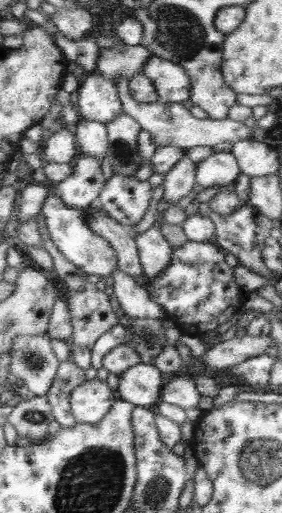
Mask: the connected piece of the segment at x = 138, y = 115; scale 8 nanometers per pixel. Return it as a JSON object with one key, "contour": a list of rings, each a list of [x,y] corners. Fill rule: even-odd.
{"contour":[[[126,78],[114,80],[119,87],[119,94],[123,101],[123,112],[131,116],[141,126],[141,130],[146,130],[152,134],[156,146],[176,146],[176,148],[188,150],[194,146],[216,146],[222,142],[238,142],[259,136],[257,127],[248,128],[244,122],[232,120],[230,117],[224,120],[214,120],[210,117],[200,119],[196,118],[186,109],[183,103],[166,102],[158,100],[156,102],[136,102],[130,96],[130,88]]]}

